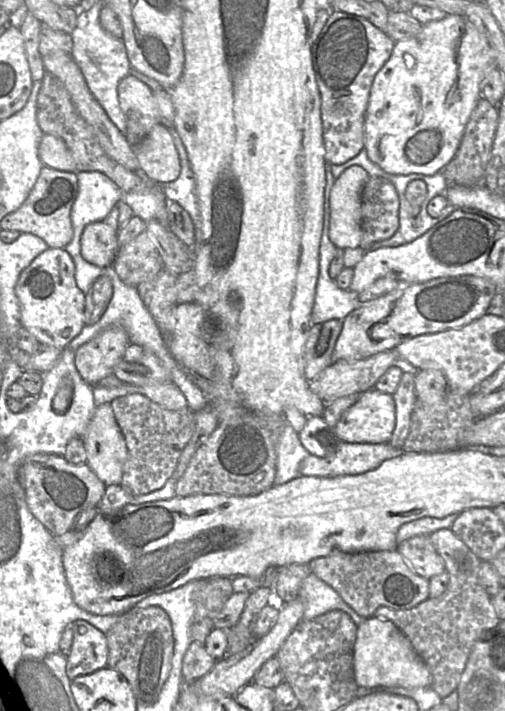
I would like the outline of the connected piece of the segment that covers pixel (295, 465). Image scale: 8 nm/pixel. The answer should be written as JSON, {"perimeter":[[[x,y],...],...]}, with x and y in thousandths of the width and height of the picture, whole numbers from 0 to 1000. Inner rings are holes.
{"perimeter":[[[511,581],[511,588],[529,596],[547,622],[549,651],[543,682],[564,681],[594,668],[594,651],[614,637],[558,582]]]}

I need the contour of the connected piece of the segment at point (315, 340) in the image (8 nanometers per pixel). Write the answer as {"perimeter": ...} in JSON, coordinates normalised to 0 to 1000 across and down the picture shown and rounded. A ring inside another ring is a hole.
{"perimeter":[[[655,449],[620,454],[604,482],[604,529],[624,533],[644,518],[657,512],[657,498],[677,466],[679,450]]]}

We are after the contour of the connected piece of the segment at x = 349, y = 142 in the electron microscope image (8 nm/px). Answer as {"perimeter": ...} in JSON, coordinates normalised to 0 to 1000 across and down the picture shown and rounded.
{"perimeter":[[[655,14],[638,44],[618,62],[620,98],[636,135],[636,170],[646,226],[679,231],[703,221],[721,208],[721,169],[733,125],[750,98],[772,82],[782,58],[729,27]]]}

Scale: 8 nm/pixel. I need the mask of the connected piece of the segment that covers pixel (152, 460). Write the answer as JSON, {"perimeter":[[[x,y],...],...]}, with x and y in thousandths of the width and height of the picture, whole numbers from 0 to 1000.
{"perimeter":[[[275,553],[234,558],[220,571],[253,633],[240,681],[267,696],[317,688],[343,671],[354,644],[380,613],[386,578],[374,574],[331,577]]]}

